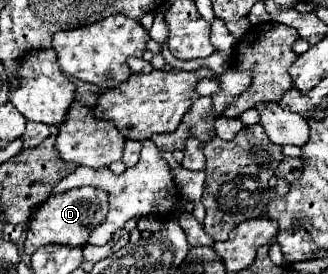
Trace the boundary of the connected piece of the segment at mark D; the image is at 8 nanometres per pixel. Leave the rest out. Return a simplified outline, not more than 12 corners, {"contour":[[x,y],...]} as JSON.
{"contour":[[107,193],[51,195],[25,231],[23,251],[85,245],[107,213]]}

